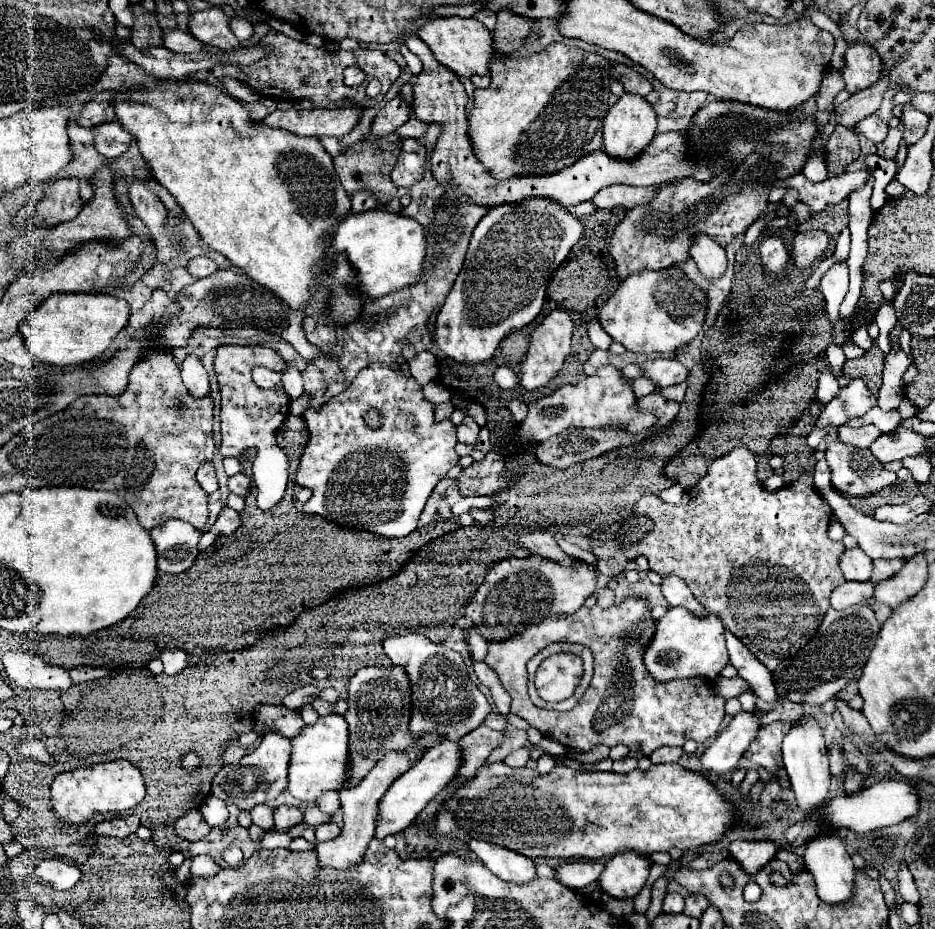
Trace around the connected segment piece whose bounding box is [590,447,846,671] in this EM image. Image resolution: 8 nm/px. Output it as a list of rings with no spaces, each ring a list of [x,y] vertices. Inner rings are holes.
[[[736,447],[728,455],[716,459],[708,473],[690,489],[680,505],[664,503],[660,497],[642,497],[627,518],[608,525],[606,531],[590,535],[590,547],[596,555],[596,567],[600,573],[612,577],[626,569],[626,563],[636,555],[644,555],[654,573],[674,573],[690,587],[696,601],[710,613],[718,613],[726,629],[736,635],[766,667],[774,671],[780,661],[794,655],[810,637],[818,631],[822,617],[830,609],[828,597],[834,587],[846,579],[838,569],[838,553],[842,553],[842,541],[828,537],[830,507],[816,493],[812,475],[800,475],[788,487],[778,491],[766,491],[754,471],[754,455],[746,447]],[[644,515],[654,521],[652,531],[640,541],[618,541],[616,533],[630,517]]]

